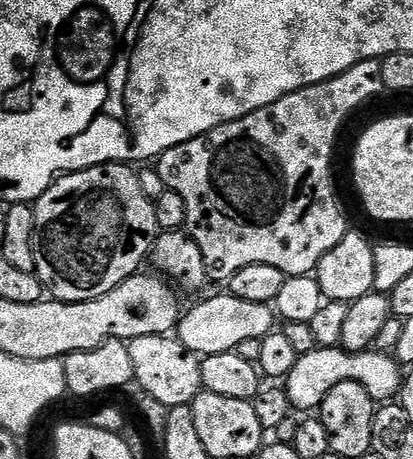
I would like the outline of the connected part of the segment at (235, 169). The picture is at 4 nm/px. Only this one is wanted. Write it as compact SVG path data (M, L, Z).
M374 58L362 60L354 63L350 68L346 68L346 72L342 72L338 76L328 78L325 82L310 84L306 88L298 88L298 92L290 92L286 96L282 96L282 100L274 100L274 104L266 104L238 120L227 122L210 132L200 134L194 140L186 140L160 155L154 168L158 172L158 176L162 176L165 187L178 192L178 196L182 196L182 200L186 203L186 220L188 221L186 233L192 237L194 244L198 244L198 249L202 252L202 260L206 260L209 283L227 284L234 276L234 272L242 272L242 268L250 268L250 264L270 264L270 268L278 268L278 272L282 272L289 278L312 274L315 271L322 256L326 256L326 252L330 252L330 248L334 248L334 244L341 242L350 232L350 226L344 219L344 210L340 207L339 200L336 199L336 182L332 179L332 153L336 150L336 137L339 136L344 121L363 102L368 102L371 98L376 98L379 94L383 95L384 93L380 62Z

